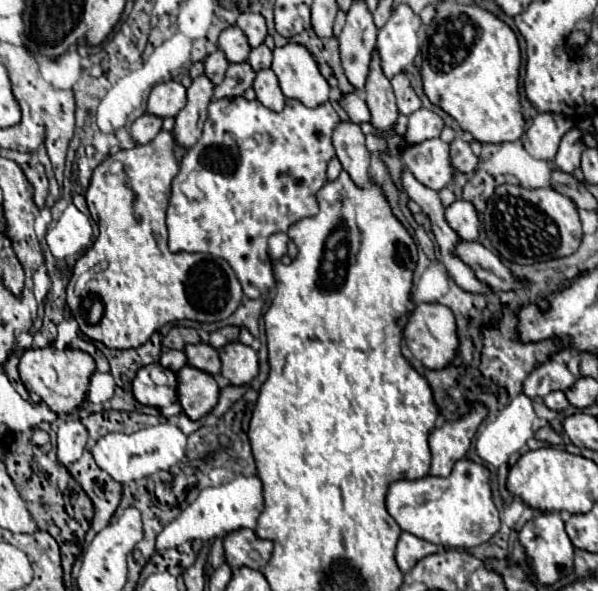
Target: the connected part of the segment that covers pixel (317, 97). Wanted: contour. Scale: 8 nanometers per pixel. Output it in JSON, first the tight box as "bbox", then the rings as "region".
{"bbox":[272,42,330,108],"region":[[[290,42],[282,48],[274,48],[272,70],[286,98],[296,98],[308,108],[328,102],[330,86],[304,46]]]}

